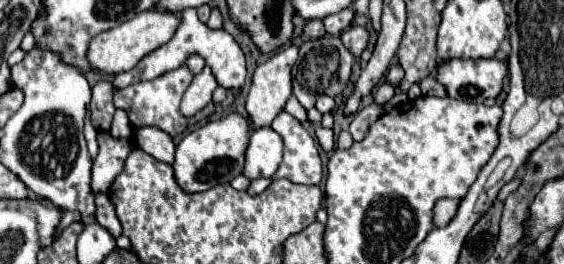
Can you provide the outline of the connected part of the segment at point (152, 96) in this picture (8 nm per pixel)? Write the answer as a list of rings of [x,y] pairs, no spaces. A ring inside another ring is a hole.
[[[183,65],[179,69],[173,69],[171,73],[163,73],[163,77],[155,77],[151,81],[139,81],[139,83],[133,83],[125,89],[117,89],[115,95],[113,95],[113,103],[117,109],[123,109],[127,111],[129,115],[129,121],[133,127],[141,127],[141,125],[155,125],[155,127],[161,127],[163,131],[167,131],[171,137],[177,137],[183,133],[183,129],[187,125],[193,125],[193,123],[199,123],[201,119],[207,119],[215,109],[213,105],[207,105],[203,107],[199,113],[195,113],[193,117],[185,119],[181,113],[179,113],[179,103],[181,103],[181,97],[185,93],[185,89],[189,87],[193,75],[191,71]]]

